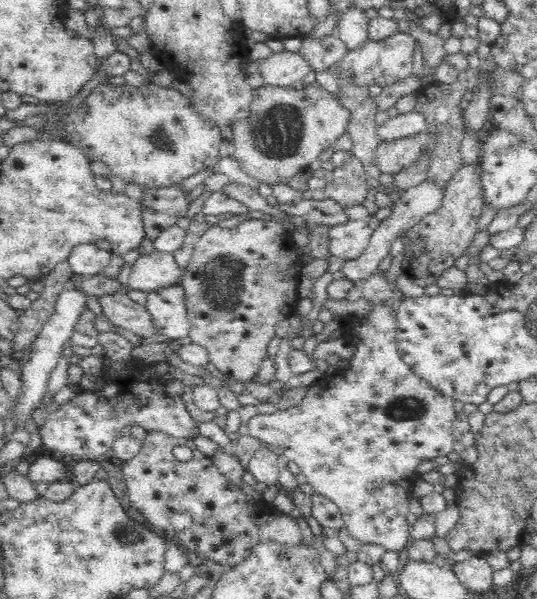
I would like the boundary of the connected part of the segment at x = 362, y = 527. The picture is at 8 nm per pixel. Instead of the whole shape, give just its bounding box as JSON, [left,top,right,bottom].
[248,304,458,552]

